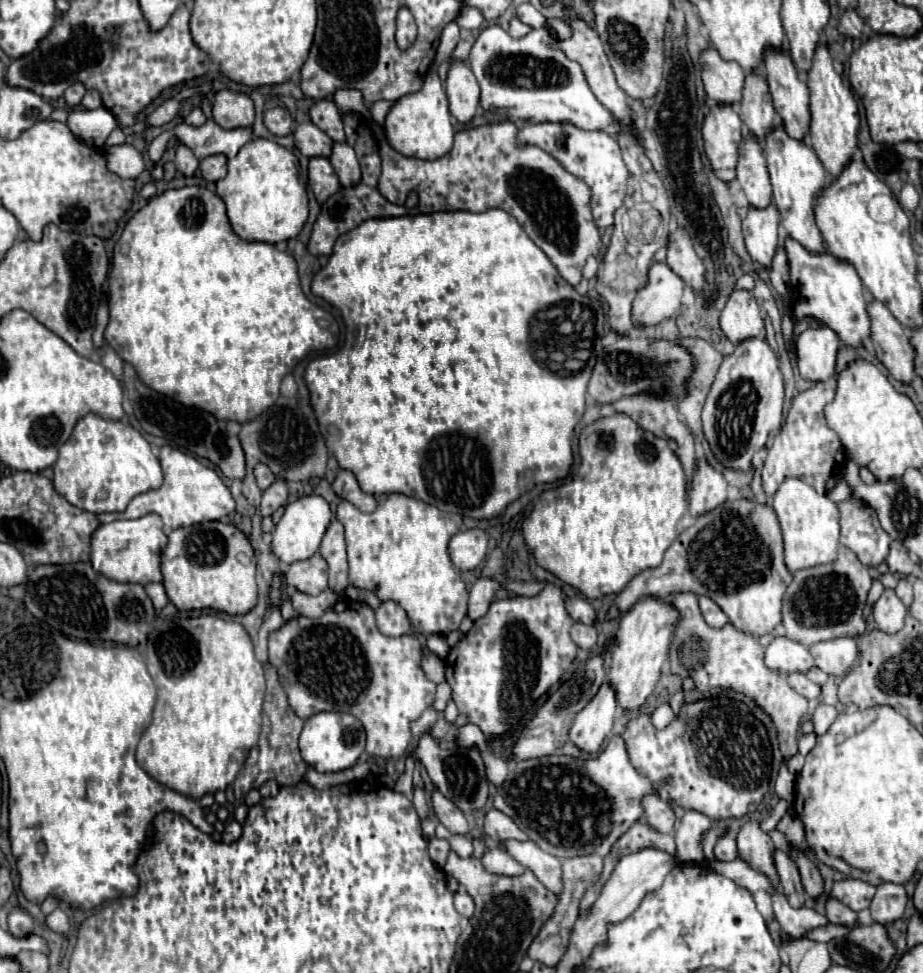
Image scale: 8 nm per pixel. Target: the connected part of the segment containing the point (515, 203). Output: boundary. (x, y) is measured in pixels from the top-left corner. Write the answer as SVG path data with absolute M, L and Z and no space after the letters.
M511 120L499 124L471 126L455 134L453 148L443 158L433 162L407 158L395 152L387 140L381 142L381 194L393 202L403 204L403 198L415 190L419 196L419 210L469 210L485 212L489 208L503 208L515 216L529 238L549 256L559 274L577 286L581 268L589 256L601 250L601 234L591 216L591 190L577 176L569 174L545 150L519 144L519 126Z

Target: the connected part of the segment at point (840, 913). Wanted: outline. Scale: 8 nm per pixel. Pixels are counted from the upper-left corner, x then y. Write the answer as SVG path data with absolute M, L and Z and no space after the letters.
M827 898L825 916L829 916L831 924L845 924L845 926L857 924L857 914L851 912L851 908L847 908L845 904L839 904L839 900L835 898Z

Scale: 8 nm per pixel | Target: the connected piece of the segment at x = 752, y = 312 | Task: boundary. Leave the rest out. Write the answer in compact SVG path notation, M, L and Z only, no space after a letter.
M733 290L721 312L721 330L733 344L763 334L765 324L749 290Z

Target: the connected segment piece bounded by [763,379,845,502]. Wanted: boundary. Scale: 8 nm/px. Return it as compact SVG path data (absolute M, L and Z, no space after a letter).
M836 379L834 385L817 382L813 388L799 392L793 398L785 426L775 436L773 446L769 448L765 464L763 464L763 490L767 494L767 502L773 500L775 490L779 488L779 484L785 478L799 478L799 480L811 484L819 494L829 492L835 462L837 462L837 466L843 466L843 462L845 462L843 444L841 444L837 432L827 426L825 414L823 414L823 408L825 408L825 404L829 404L833 400L835 390Z

